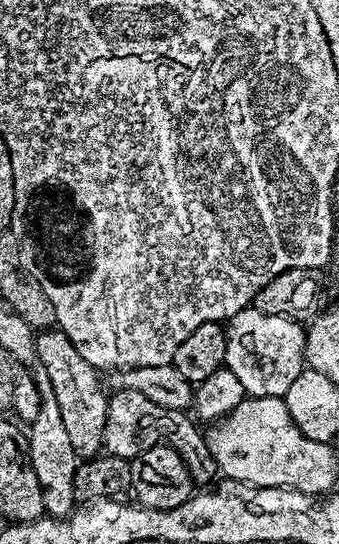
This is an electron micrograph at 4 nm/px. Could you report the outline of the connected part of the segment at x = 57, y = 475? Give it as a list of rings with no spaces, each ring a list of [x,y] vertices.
[[[32,357],[28,363],[27,374],[36,383],[40,394],[41,411],[30,425],[28,435],[28,454],[32,457],[32,468],[38,477],[38,485],[42,485],[42,501],[44,510],[52,517],[67,517],[72,514],[78,500],[74,497],[74,473],[78,466],[76,447],[72,443],[72,431],[68,420],[62,417],[56,394],[52,388],[50,377],[38,357]]]

